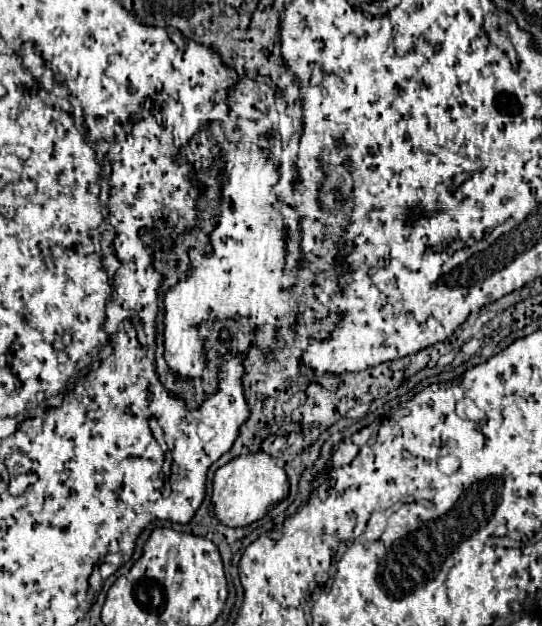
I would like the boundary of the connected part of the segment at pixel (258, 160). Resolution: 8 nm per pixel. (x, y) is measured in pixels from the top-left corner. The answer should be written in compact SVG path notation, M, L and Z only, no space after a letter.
M248 120L240 130L232 132L218 144L226 160L228 180L220 196L218 226L210 236L214 250L206 256L190 250L192 272L188 280L178 282L164 298L164 358L182 378L202 376L202 336L208 334L208 324L220 316L234 316L240 310L248 310L256 318L258 346L268 350L272 344L272 326L268 320L276 318L276 304L282 288L286 224L282 222L280 210L274 210L268 202L268 188L278 182L278 160L260 146L258 138L262 134L264 130Z

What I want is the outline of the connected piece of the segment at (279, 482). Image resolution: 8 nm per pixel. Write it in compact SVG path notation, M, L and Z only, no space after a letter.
M258 452L246 454L220 466L212 478L212 506L214 516L224 526L248 526L260 520L268 510L272 510L280 500L288 496L288 476L274 462L272 456Z

